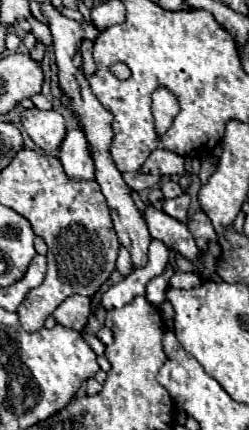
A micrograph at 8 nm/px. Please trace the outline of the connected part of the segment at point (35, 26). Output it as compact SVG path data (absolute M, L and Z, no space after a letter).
M29 20L31 22L31 34L35 36L35 38L39 38L39 40L45 40L45 44L47 46L51 46L51 32L49 32L49 26L47 24L43 24L43 22L39 22L39 20Z

